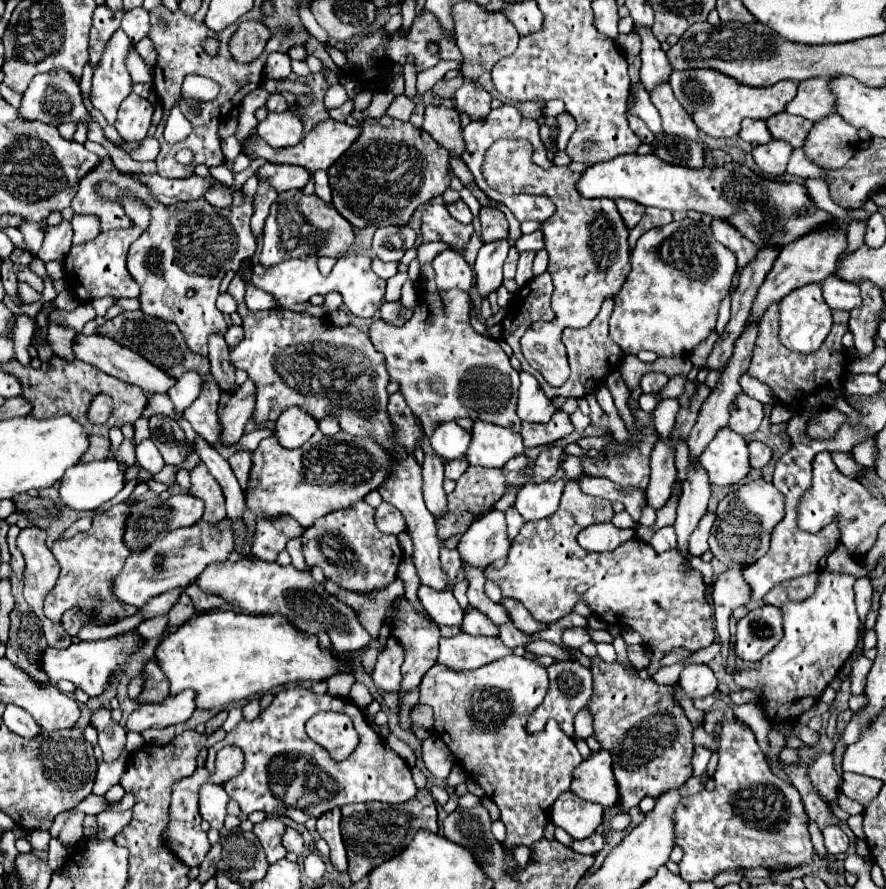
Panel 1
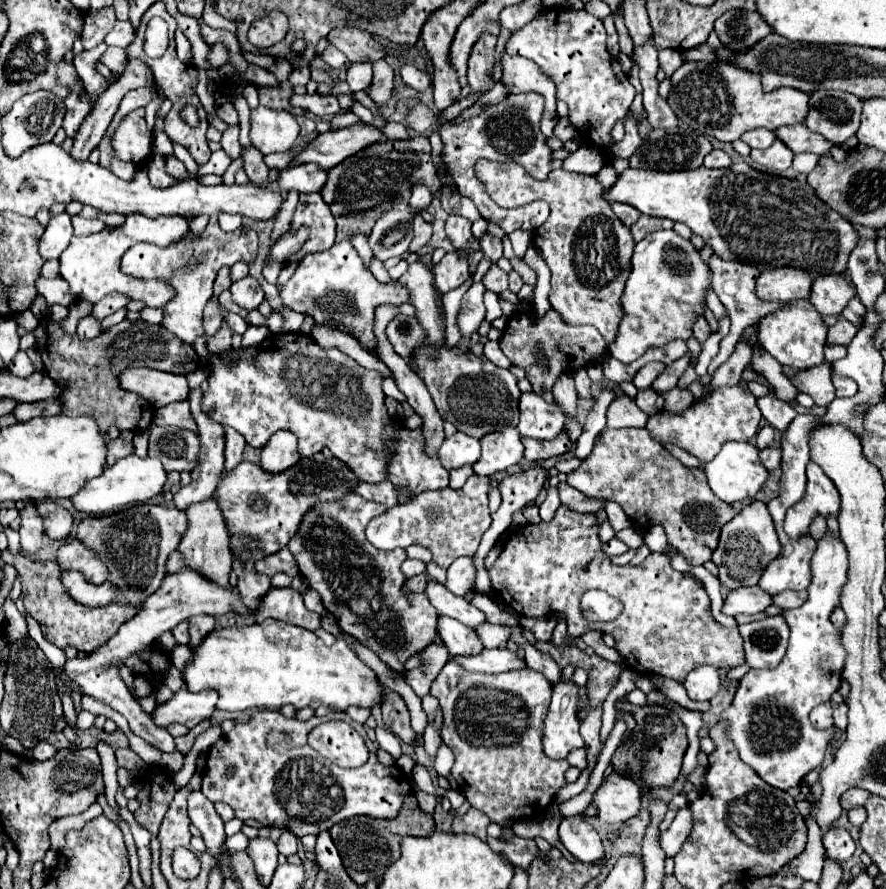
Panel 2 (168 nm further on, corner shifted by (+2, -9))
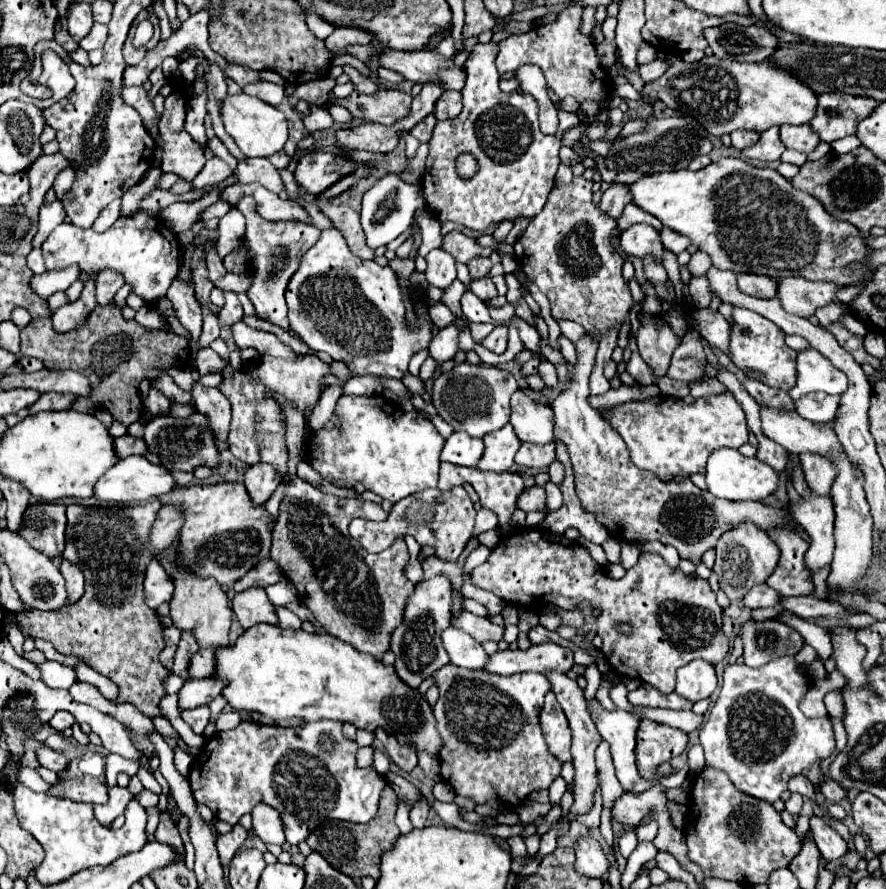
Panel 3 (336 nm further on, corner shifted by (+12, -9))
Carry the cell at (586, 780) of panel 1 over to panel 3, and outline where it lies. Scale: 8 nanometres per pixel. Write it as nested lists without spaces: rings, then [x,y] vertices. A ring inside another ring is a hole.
[[[654,784],[652,788],[648,788],[642,794],[632,794],[626,792],[622,798],[616,800],[614,808],[612,808],[612,816],[626,824],[626,826],[640,826],[644,818],[658,822],[660,826],[666,826],[666,820],[670,820],[670,812],[668,812],[668,796],[666,796],[666,788],[662,784]]]

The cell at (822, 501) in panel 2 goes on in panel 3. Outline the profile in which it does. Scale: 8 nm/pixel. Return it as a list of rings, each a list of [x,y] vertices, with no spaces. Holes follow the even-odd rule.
[[[802,454],[800,462],[810,488],[818,494],[828,494],[836,478],[836,468],[832,466],[832,462],[828,462],[828,458],[820,454]]]

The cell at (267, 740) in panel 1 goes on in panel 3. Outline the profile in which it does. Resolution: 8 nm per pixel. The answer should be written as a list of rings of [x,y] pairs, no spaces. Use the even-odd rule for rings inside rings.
[[[328,720],[306,722],[296,728],[272,728],[272,726],[252,724],[252,722],[240,722],[240,726],[232,730],[216,732],[200,748],[194,760],[194,768],[190,770],[188,782],[196,802],[206,804],[218,820],[230,826],[238,824],[238,820],[244,814],[248,814],[252,806],[256,806],[256,802],[270,802],[270,806],[276,808],[282,816],[286,840],[290,844],[300,844],[324,820],[336,818],[336,820],[366,824],[376,816],[378,798],[382,788],[386,786],[386,780],[374,768],[356,768],[356,750],[358,750],[356,742],[350,742],[342,736],[340,722],[328,722]],[[324,734],[334,738],[334,748],[330,750],[320,748],[320,738]]]

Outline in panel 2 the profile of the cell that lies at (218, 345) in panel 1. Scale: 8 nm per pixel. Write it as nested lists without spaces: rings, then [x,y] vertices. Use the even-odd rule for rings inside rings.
[[[212,296],[212,300],[208,302],[206,310],[204,310],[204,338],[212,338],[222,326],[222,316],[218,314],[218,298]]]

